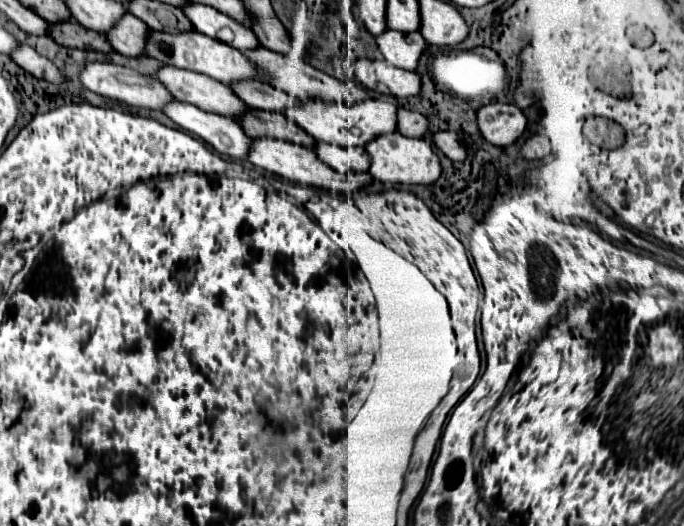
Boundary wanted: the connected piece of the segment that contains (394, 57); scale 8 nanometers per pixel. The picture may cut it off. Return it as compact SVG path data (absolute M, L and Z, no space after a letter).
M384 30L380 36L376 36L376 46L386 62L402 70L414 70L422 50L426 48L426 40L418 32Z

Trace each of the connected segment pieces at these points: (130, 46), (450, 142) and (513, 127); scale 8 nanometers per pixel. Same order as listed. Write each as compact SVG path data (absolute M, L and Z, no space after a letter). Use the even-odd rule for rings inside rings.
M124 14L104 36L110 46L124 56L142 56L148 26L136 16Z
M436 132L436 134L428 134L426 138L432 144L436 144L436 148L444 156L448 156L450 160L464 160L466 158L466 150L454 132Z
M490 102L476 110L476 124L490 144L508 146L524 132L526 118L514 104Z

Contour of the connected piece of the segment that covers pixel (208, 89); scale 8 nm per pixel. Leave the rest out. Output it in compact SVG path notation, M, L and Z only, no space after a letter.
M162 66L154 74L154 78L162 82L162 86L168 92L172 92L176 100L194 104L200 110L222 114L222 116L238 116L246 112L246 104L234 96L228 84L212 80L204 74Z

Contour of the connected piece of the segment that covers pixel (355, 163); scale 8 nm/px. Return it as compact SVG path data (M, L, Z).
M316 142L314 154L330 168L334 168L340 174L346 174L350 170L354 172L366 172L368 170L368 154L364 148L342 148L336 144Z

